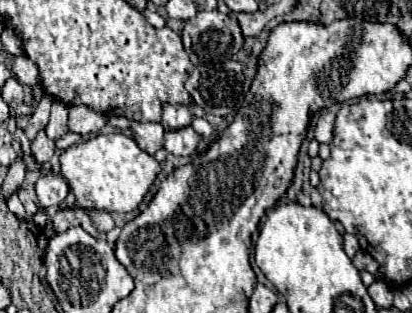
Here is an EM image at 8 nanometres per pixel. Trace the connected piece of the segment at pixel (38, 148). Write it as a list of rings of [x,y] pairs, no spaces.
[[[42,130],[42,132],[38,132],[36,140],[32,142],[32,152],[34,152],[36,160],[38,160],[40,164],[46,164],[46,162],[50,160],[50,156],[54,154],[54,150],[56,150],[54,140],[52,140],[52,138],[48,138],[44,130]]]

